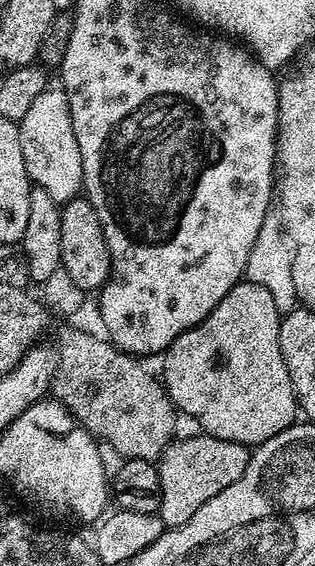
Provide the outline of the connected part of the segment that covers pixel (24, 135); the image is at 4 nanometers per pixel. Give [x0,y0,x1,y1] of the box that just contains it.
[18,86,83,206]

